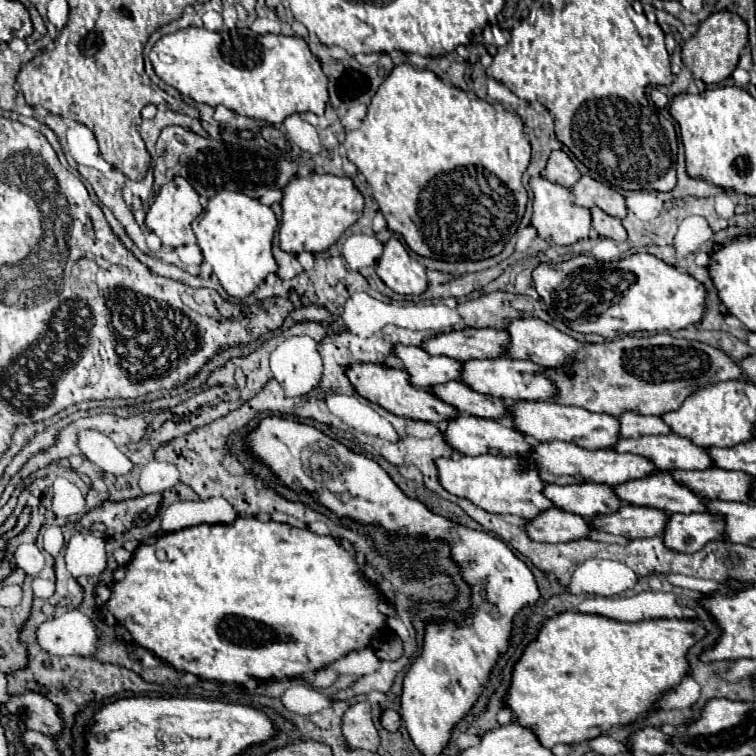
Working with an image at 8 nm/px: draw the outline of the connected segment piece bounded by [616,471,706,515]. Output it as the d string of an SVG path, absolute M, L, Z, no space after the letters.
M660 471L644 481L628 481L618 485L616 493L630 505L656 507L670 515L706 511L706 499L690 487L678 483L670 471Z

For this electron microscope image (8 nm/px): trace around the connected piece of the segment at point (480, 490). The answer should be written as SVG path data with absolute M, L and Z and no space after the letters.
M464 455L454 459L436 459L440 471L440 483L452 495L466 497L474 505L488 513L498 515L518 515L526 521L538 517L542 511L554 507L554 503L544 495L546 483L540 479L538 469L530 467L526 457L496 457L496 455Z

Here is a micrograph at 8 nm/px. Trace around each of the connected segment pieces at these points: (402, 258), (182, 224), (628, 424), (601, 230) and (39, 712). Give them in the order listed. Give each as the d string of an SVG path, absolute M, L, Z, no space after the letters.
M396 237L384 245L376 273L388 289L400 295L422 295L428 287L424 265L420 265Z
M174 177L172 181L168 181L160 193L156 195L156 201L152 203L150 211L146 213L146 219L144 219L144 225L156 233L162 243L166 247L180 247L180 245L190 245L190 243L196 243L196 237L192 233L192 221L202 213L202 205L198 201L198 193L192 189L192 185L188 185L188 181L184 181L182 177Z
M632 411L620 415L622 437L642 437L642 435L668 435L672 429L662 421L662 417L644 417Z
M594 207L592 209L592 227L600 237L610 237L614 241L624 241L626 239L626 229L622 227L622 221L616 217L606 215L602 209Z
M24 693L20 697L12 697L2 705L2 711L16 713L32 731L40 731L48 737L62 735L64 719L60 709L56 709L56 705L52 705L52 701L40 693Z

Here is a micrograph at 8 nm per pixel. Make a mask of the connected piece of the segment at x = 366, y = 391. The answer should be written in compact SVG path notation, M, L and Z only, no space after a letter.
M362 363L362 365L354 365L348 371L348 377L362 397L382 405L386 411L390 411L394 415L400 415L406 419L416 419L416 421L430 421L430 423L446 423L446 421L460 417L460 411L456 407L438 399L432 391L416 389L408 381L408 373L404 373L402 369L390 369L390 367L382 367L382 365Z

